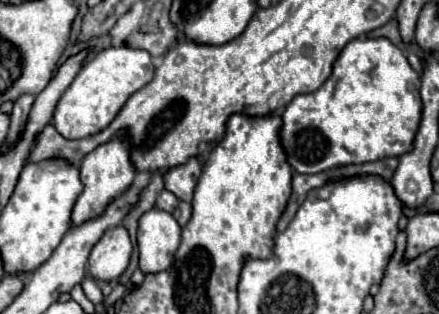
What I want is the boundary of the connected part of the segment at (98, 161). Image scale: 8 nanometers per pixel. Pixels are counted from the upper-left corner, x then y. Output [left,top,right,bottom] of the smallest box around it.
[72,133,136,225]

